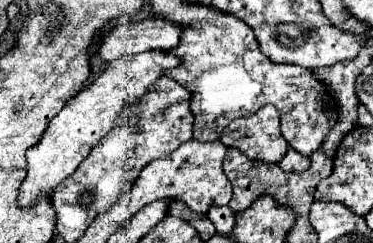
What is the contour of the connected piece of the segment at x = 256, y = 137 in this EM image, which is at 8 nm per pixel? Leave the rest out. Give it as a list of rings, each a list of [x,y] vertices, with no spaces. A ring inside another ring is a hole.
[[[264,105],[250,117],[234,119],[224,129],[220,141],[226,147],[240,149],[248,159],[262,163],[278,163],[288,149],[280,133],[280,115],[272,105]]]

